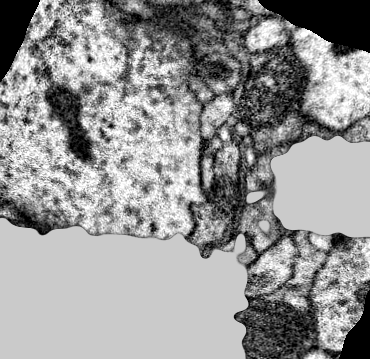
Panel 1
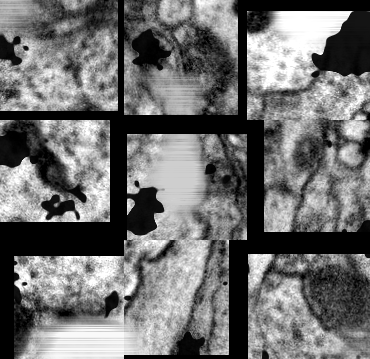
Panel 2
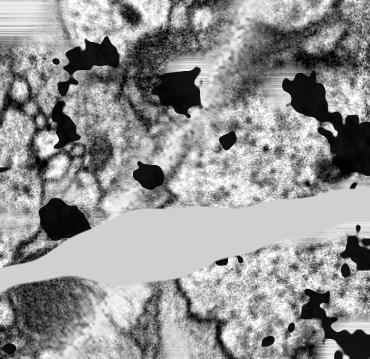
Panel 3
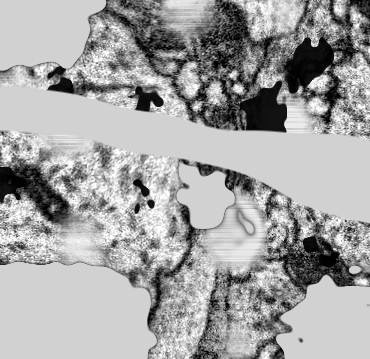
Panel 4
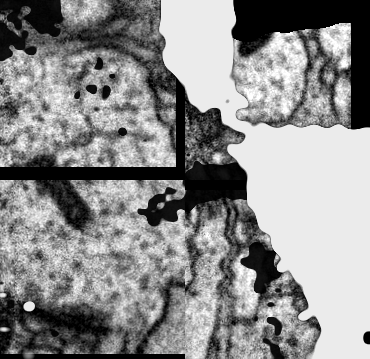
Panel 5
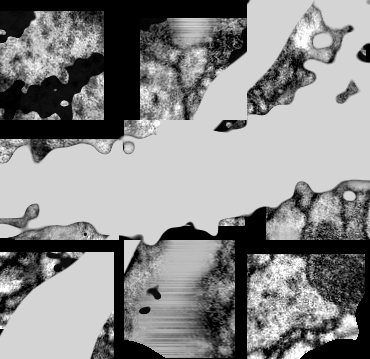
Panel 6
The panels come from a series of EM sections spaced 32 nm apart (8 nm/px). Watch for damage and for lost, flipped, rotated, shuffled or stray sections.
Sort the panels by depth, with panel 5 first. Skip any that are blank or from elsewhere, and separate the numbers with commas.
5, 4, 2, 1, 6, 3

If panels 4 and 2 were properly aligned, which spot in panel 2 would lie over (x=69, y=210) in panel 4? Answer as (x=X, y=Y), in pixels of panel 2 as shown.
(x=66, y=177)

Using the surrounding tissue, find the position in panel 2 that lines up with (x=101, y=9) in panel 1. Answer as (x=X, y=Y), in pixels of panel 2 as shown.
(x=35, y=48)

